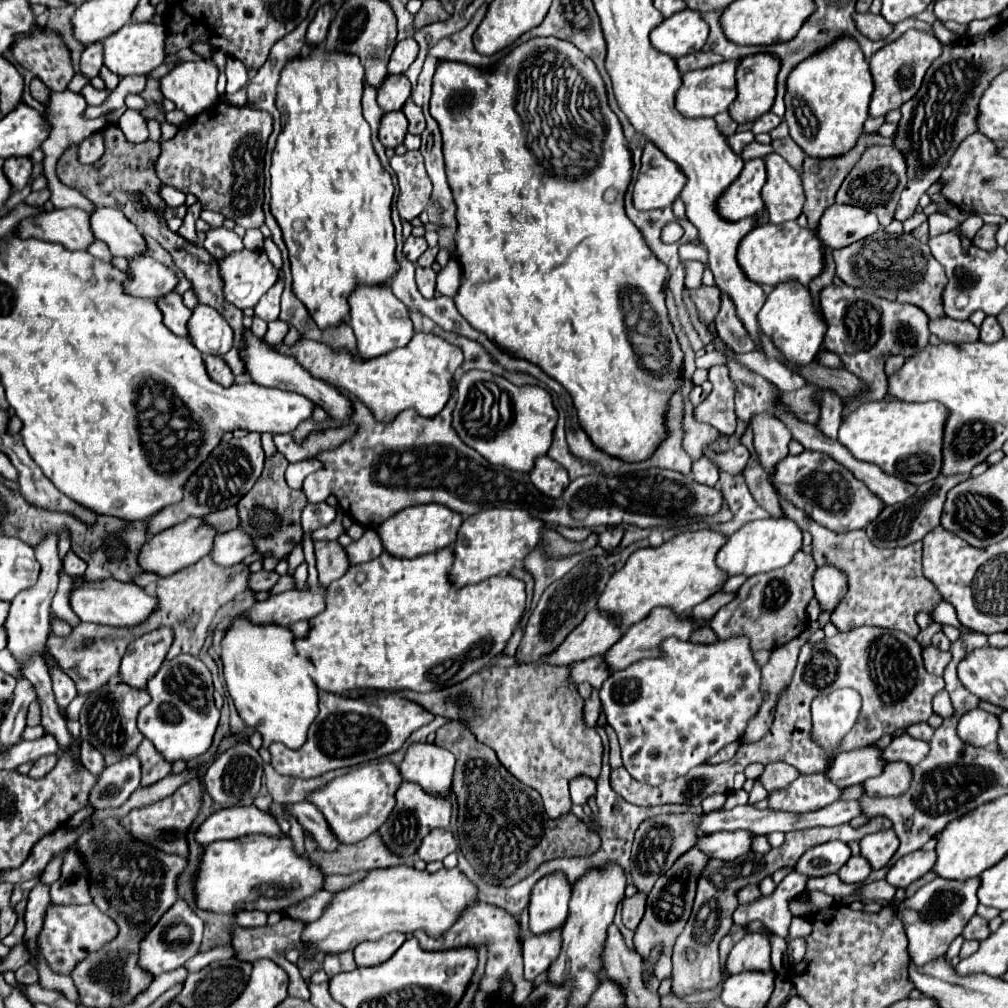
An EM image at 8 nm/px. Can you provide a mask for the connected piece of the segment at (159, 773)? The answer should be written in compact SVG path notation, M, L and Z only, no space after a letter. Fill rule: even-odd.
M149 740L141 742L137 758L141 762L141 786L151 786L171 772L171 764L165 764L161 756L157 756L157 750L153 748L153 744L149 744Z

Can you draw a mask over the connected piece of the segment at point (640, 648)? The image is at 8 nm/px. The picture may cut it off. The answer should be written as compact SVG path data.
M655 608L645 620L633 624L623 634L623 638L605 654L605 660L611 666L611 672L615 672L615 670L627 668L629 664L633 664L637 660L643 660L643 658L653 658L653 656L659 658L661 656L661 648L659 646L661 646L661 642L665 638L675 636L679 640L689 640L693 630L697 630L697 628L701 628L705 624L707 624L707 620L693 620L689 614L675 614L671 608Z

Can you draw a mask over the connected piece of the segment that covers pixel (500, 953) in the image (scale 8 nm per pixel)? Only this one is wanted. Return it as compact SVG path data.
M477 902L469 908L465 908L459 918L457 924L453 924L447 932L441 934L441 938L431 938L425 930L415 930L413 936L419 940L423 950L449 950L449 948L461 948L461 946L483 946L489 944L489 960L487 960L487 970L485 976L481 980L481 990L489 992L491 996L497 996L499 990L499 980L503 974L509 974L515 982L515 992L511 998L511 1006L519 1006L531 992L531 982L527 982L523 978L523 960L521 960L521 942L517 940L519 934L519 924L517 920L507 914L505 910L497 908L497 906L489 906L483 902Z

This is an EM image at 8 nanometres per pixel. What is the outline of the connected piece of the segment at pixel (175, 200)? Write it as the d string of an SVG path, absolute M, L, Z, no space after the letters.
M171 186L159 188L159 196L163 198L163 202L167 206L183 206L185 204L185 194L179 192L177 188L171 188Z

